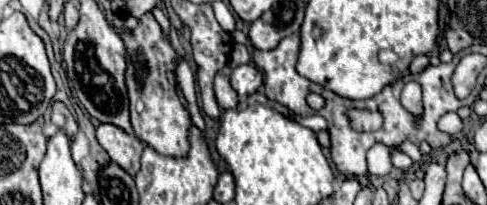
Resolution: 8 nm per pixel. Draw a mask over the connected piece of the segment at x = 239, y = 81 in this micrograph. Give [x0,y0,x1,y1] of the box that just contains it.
[230,63,262,97]

